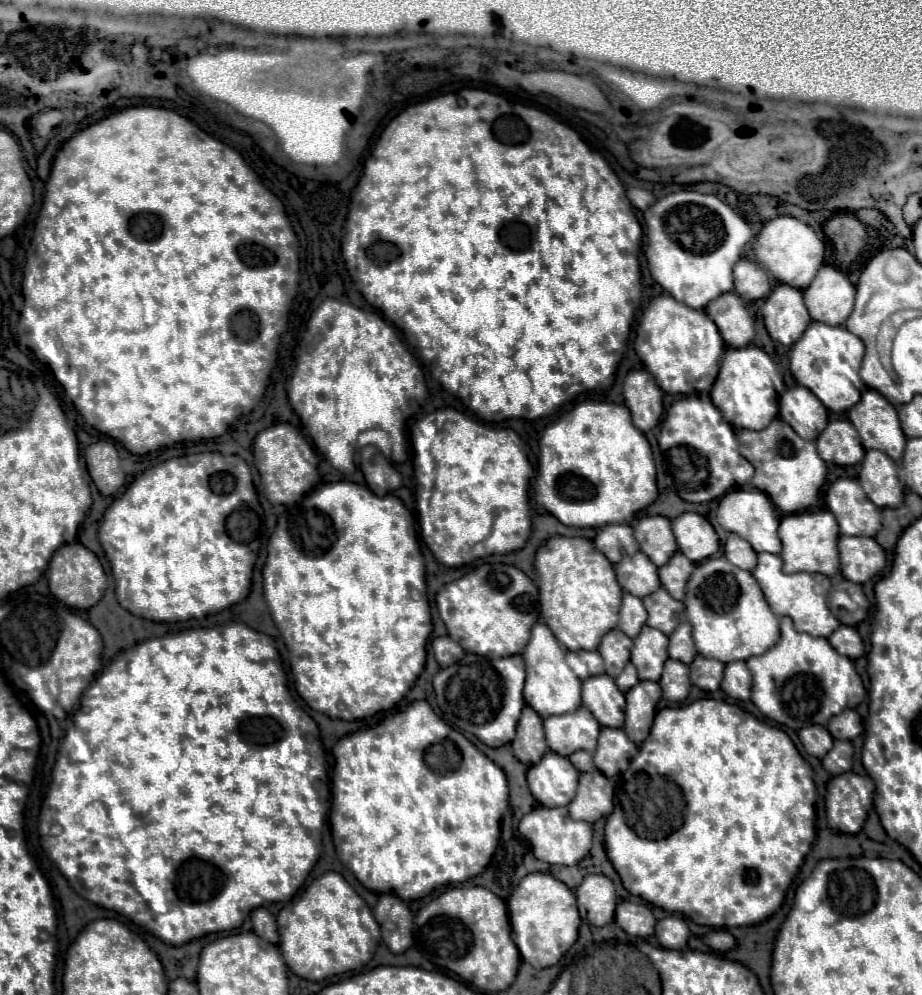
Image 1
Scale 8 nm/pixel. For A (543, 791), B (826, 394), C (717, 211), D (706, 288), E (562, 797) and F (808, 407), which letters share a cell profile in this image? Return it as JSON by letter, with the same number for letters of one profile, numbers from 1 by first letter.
{"A":1,"B":2,"C":3,"D":3,"E":1,"F":4}

